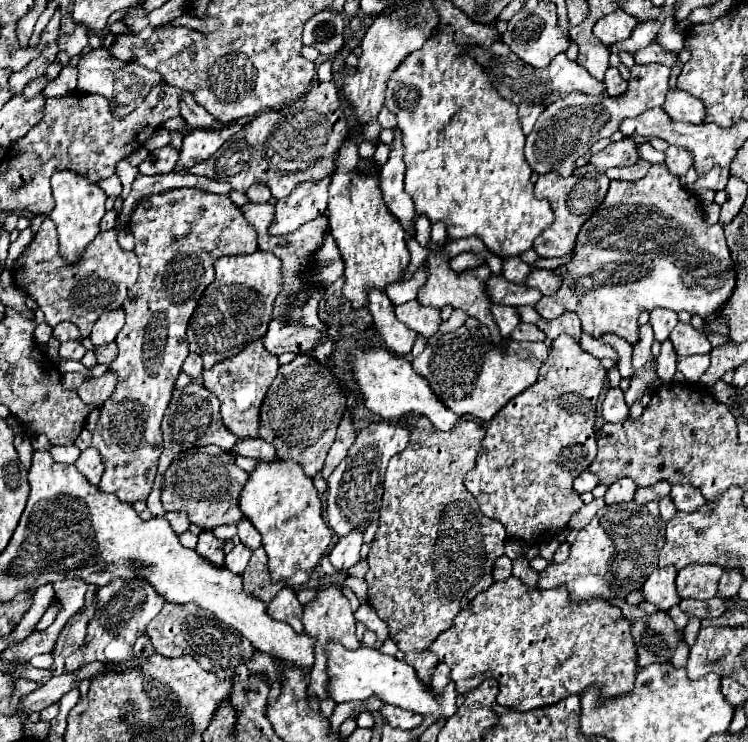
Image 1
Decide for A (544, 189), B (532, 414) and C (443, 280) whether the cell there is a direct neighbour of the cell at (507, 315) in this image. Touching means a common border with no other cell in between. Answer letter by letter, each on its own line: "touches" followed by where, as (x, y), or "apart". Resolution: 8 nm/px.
A: apart
B: apart
C: touches (496, 323)

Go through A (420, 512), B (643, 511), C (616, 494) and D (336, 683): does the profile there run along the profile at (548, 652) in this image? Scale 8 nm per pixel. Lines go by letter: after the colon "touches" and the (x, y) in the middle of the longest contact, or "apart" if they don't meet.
A: touches (459, 612)
B: touches (568, 595)
C: apart
D: touches (454, 687)

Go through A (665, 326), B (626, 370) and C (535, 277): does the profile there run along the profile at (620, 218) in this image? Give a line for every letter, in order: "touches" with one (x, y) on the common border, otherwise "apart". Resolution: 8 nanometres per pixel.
A: touches (664, 307)
B: touches (617, 335)
C: touches (558, 287)

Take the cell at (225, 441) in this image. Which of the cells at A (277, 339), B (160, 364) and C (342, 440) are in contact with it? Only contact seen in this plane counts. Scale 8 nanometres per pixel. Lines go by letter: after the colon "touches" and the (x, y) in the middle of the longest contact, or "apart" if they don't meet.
A: apart
B: touches (162, 444)
C: apart

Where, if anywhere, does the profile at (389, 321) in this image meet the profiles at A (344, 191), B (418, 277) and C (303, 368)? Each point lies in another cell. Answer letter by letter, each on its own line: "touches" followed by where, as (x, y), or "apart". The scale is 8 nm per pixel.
A: touches (370, 291)
B: touches (389, 299)
C: apart

